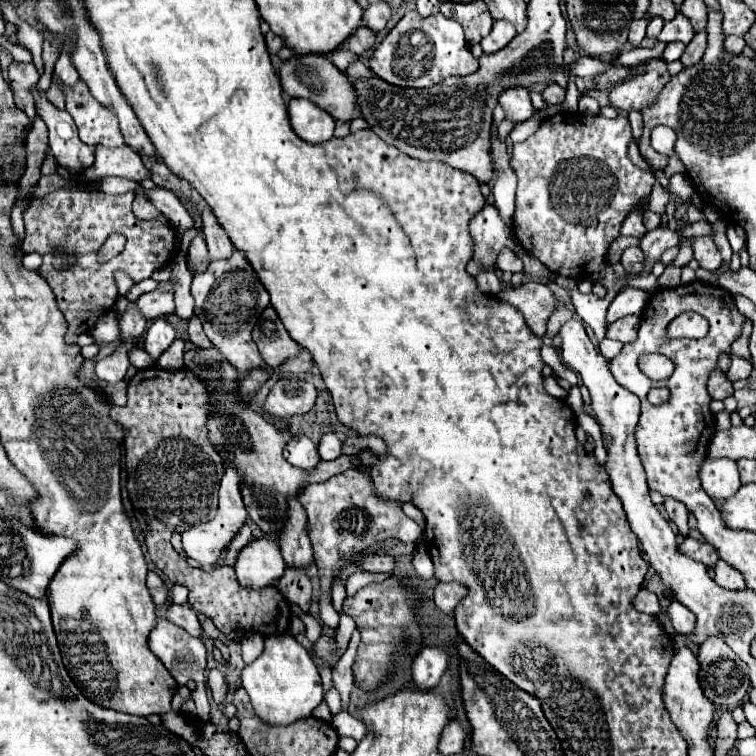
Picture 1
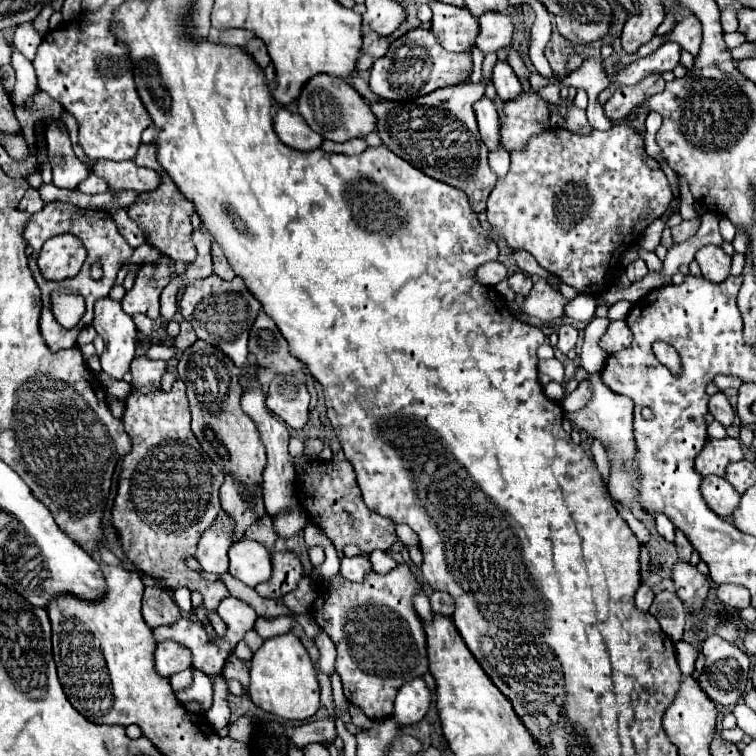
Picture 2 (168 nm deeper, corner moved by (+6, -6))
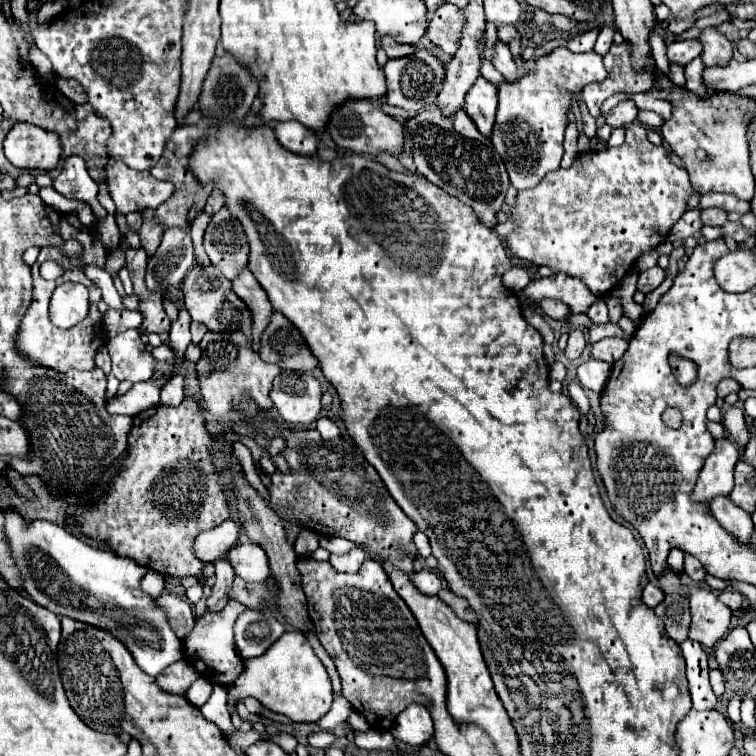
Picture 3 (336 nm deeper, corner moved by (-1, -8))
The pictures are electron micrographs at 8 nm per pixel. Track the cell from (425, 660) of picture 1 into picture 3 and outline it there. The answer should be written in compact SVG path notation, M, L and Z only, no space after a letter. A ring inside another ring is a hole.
M410 704L394 722L392 736L408 746L422 746L434 734L430 712L420 704Z

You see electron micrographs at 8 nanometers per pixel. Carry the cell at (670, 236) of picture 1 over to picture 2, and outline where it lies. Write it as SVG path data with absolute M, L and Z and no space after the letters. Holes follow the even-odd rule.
M687 220L687 222L681 222L679 226L675 226L671 230L671 238L673 238L673 244L679 244L683 240L687 240L689 236L693 236L699 228L699 220Z

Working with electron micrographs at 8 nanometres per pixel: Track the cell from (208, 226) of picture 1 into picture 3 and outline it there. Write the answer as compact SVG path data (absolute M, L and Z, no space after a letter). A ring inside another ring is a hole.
M246 268L234 282L234 292L240 296L240 300L250 308L252 314L252 324L254 324L254 336L252 336L252 348L258 350L260 348L260 338L262 332L266 330L266 326L270 324L270 316L272 316L272 306L270 300L264 292L264 288L258 284L258 280L254 278L254 274Z

